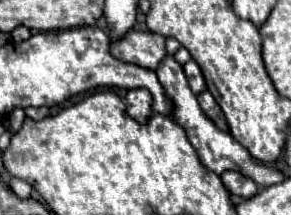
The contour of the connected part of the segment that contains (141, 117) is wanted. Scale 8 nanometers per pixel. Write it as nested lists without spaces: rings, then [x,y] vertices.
[[[144,88],[130,90],[126,96],[126,106],[128,106],[128,114],[140,124],[146,124],[146,120],[152,116],[152,96]]]

